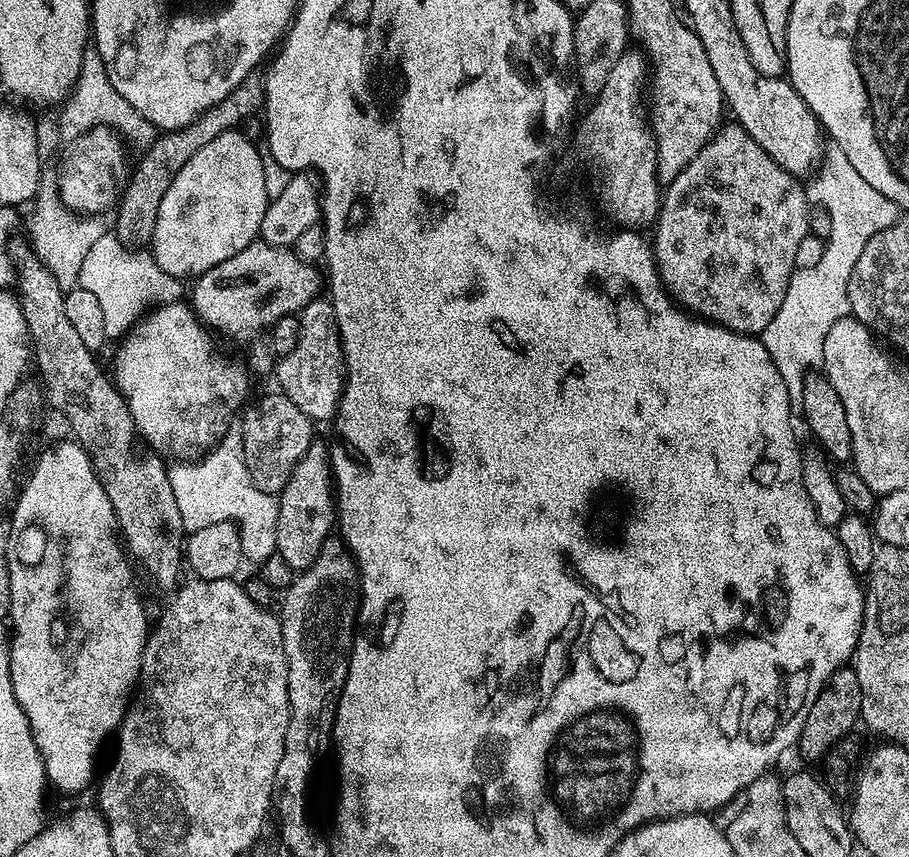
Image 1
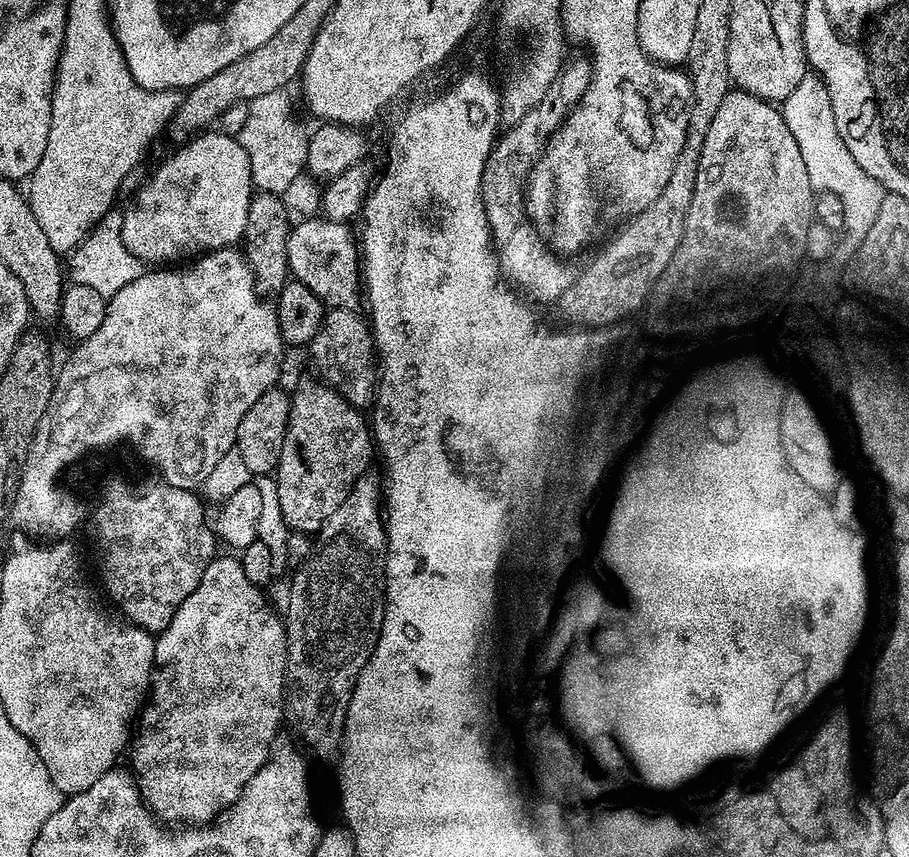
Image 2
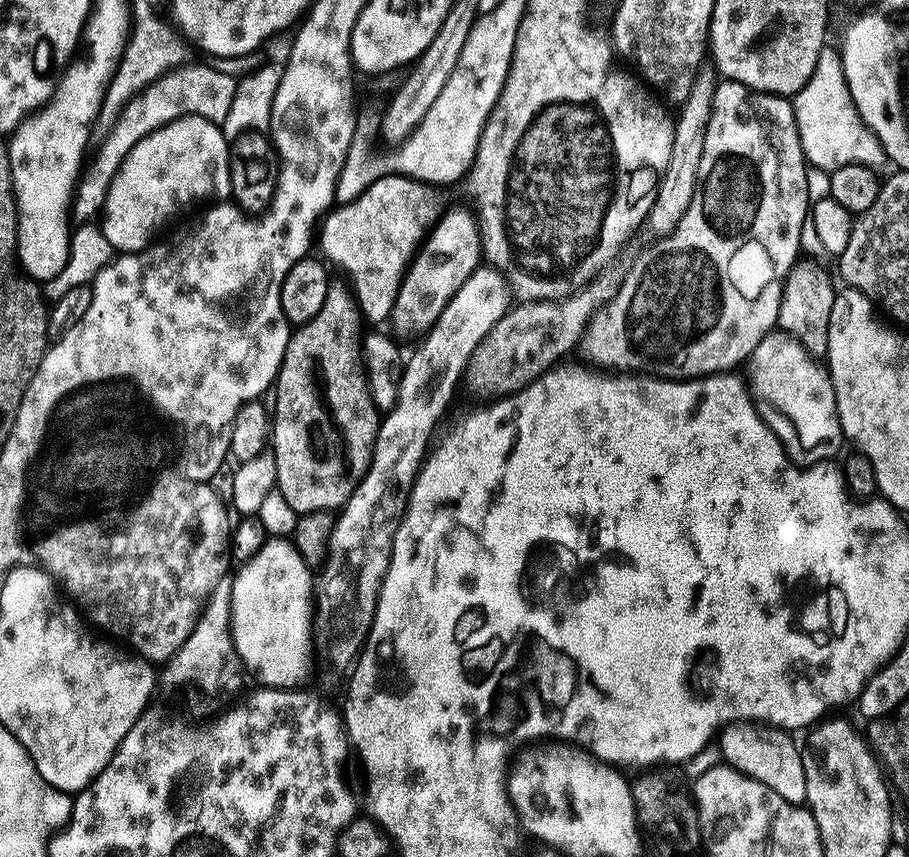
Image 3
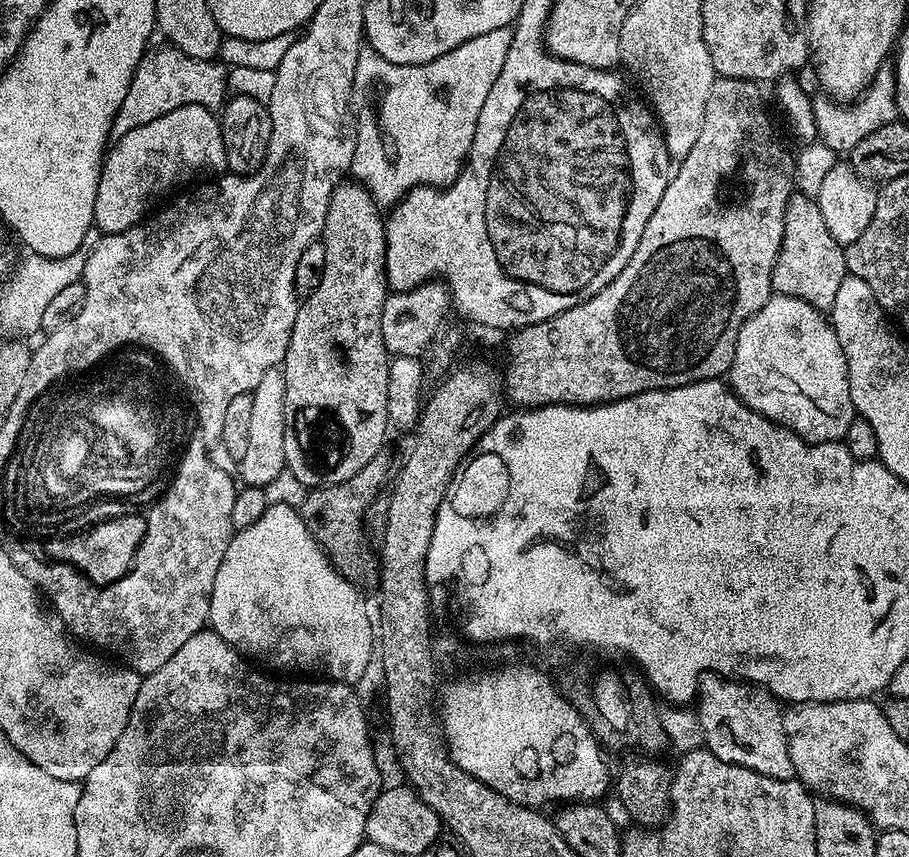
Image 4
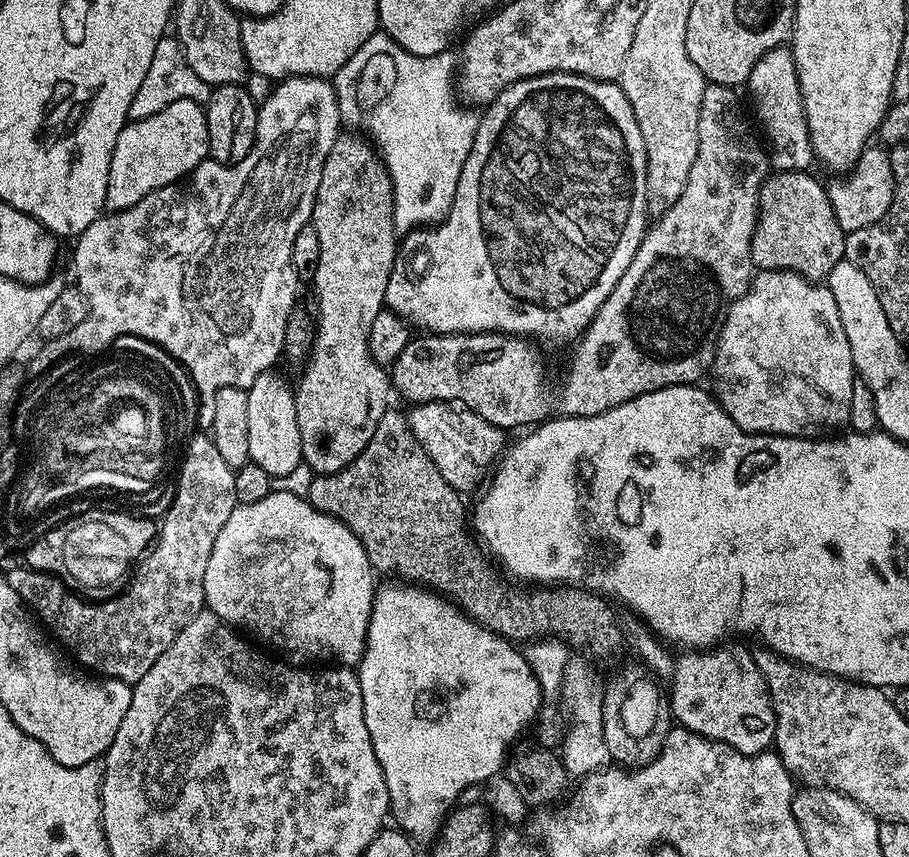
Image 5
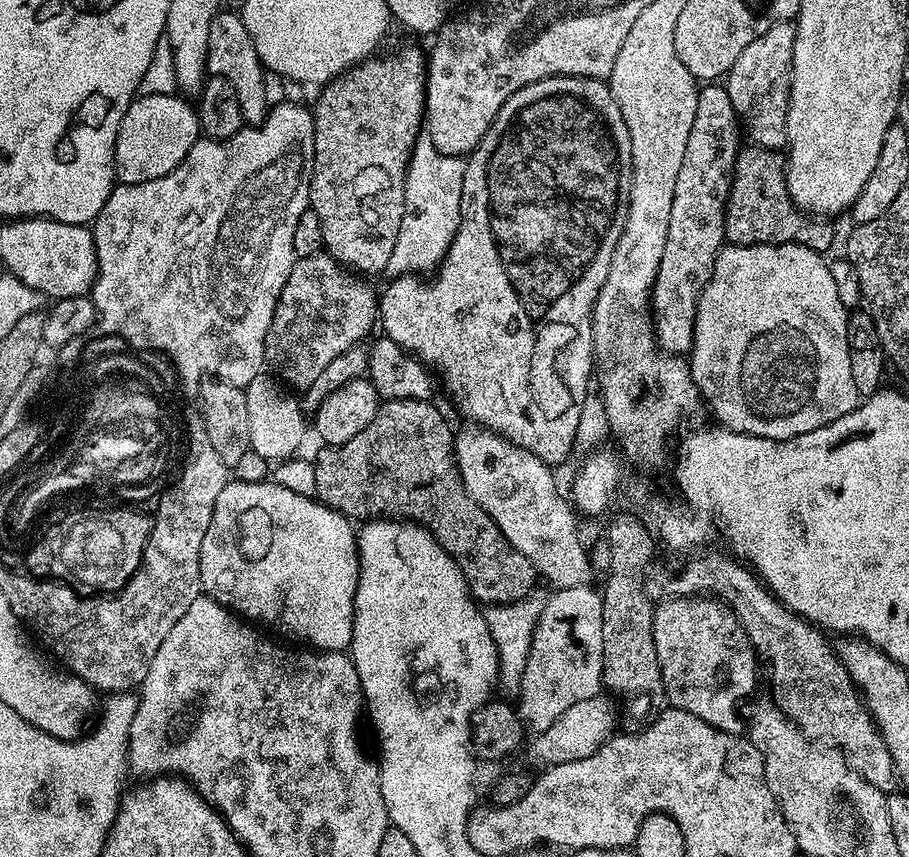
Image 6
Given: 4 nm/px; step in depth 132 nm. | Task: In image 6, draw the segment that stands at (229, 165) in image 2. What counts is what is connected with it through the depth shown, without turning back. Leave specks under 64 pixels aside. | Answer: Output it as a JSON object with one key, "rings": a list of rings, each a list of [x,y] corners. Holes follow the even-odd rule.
{"rings":[[[150,94],[137,95],[122,118],[122,126],[118,126],[118,138],[114,146],[114,162],[116,163],[116,178],[121,184],[137,184],[138,182],[154,182],[154,178],[162,178],[170,174],[190,154],[190,146],[201,139],[202,131],[197,109],[192,108],[180,94]]]}

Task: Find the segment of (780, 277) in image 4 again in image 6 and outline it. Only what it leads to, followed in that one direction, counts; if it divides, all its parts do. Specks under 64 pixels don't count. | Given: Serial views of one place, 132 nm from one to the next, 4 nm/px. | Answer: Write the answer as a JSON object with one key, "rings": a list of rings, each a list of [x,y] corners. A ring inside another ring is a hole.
{"rings":[[[741,147],[734,162],[728,203],[724,206],[724,238],[729,244],[797,244],[827,253],[836,232],[829,221],[805,214],[788,193],[786,160],[773,148]]]}

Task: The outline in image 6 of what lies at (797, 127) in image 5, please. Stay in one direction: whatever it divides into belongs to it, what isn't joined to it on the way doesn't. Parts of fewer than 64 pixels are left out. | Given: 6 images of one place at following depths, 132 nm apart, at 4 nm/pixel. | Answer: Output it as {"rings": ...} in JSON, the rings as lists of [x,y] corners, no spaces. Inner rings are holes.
{"rings":[[[792,22],[775,24],[766,34],[756,36],[742,54],[738,62],[728,71],[726,87],[730,94],[730,106],[734,106],[740,127],[757,148],[784,150],[788,147],[786,134],[786,114],[788,99],[792,89],[792,63],[794,62],[794,42],[796,25]]]}

